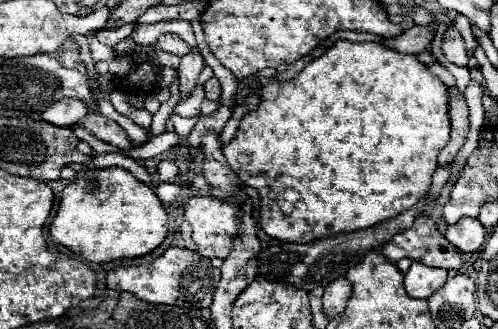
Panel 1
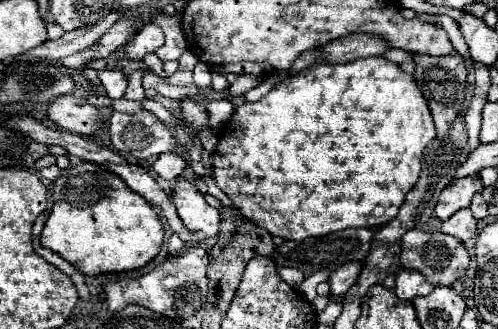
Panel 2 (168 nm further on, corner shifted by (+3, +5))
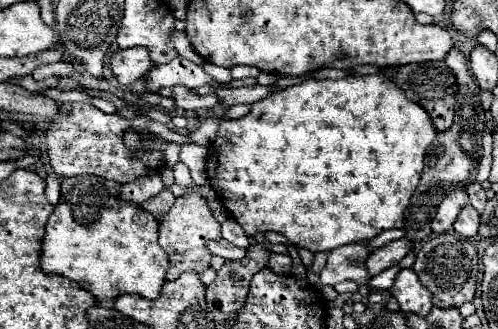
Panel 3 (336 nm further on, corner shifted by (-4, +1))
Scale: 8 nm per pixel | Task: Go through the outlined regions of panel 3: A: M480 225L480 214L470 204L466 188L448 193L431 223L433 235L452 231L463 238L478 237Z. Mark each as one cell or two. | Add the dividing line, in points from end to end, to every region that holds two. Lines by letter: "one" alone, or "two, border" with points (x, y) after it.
A: two, border (469, 204), (458, 213), (451, 225), (451, 230)

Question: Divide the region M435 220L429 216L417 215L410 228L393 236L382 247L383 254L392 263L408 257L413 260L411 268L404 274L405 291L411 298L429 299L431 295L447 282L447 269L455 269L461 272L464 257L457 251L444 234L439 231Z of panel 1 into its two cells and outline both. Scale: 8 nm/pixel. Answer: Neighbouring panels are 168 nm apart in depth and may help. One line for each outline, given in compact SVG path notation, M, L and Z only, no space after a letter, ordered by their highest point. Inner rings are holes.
M419 214L410 228L393 236L382 247L383 254L392 263L408 257L427 266L461 272L464 261L462 253L437 227L433 218Z
M413 261L404 274L405 291L411 298L429 299L447 282L447 269L427 266Z

